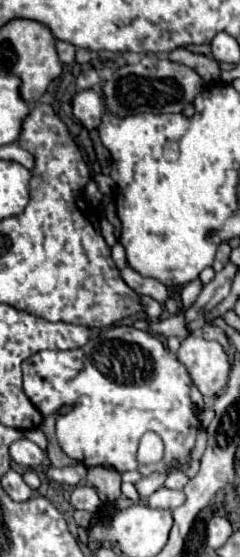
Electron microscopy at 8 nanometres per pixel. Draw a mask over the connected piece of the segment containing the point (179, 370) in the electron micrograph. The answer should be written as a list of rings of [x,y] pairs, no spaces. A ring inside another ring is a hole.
[[[127,325],[105,329],[99,335],[95,333],[83,349],[39,351],[23,363],[25,395],[41,413],[57,413],[63,403],[73,405],[71,413],[57,419],[57,441],[65,455],[83,463],[85,467],[103,465],[113,467],[119,473],[139,471],[143,477],[151,473],[169,473],[171,461],[179,461],[179,471],[187,469],[195,437],[201,429],[201,423],[189,399],[189,387],[191,375],[187,367],[165,347],[165,343],[149,331],[139,331]],[[145,431],[155,431],[165,443],[165,455],[155,465],[141,465],[137,461],[137,447]]]

